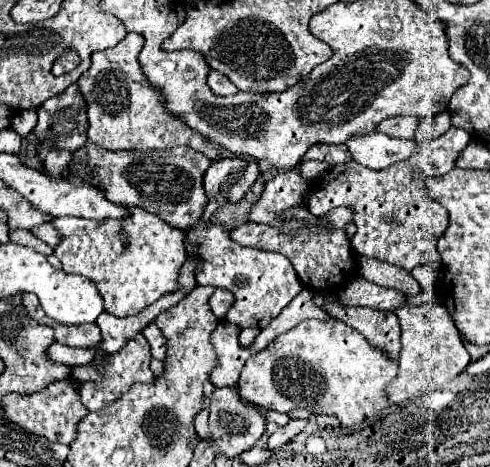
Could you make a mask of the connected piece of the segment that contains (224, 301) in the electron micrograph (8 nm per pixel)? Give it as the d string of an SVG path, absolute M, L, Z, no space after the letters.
M223 288L215 290L215 294L209 298L209 306L211 306L213 314L219 320L223 320L225 314L227 314L227 310L229 310L229 290L223 290Z

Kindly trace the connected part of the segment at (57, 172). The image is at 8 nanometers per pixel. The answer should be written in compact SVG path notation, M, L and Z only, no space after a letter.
M49 150L47 156L45 156L45 162L43 162L43 168L45 168L49 178L61 180L69 162L71 162L71 152L69 150Z

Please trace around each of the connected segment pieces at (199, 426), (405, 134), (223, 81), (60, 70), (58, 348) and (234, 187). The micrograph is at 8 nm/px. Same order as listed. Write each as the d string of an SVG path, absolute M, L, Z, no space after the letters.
M201 408L197 414L195 414L195 430L199 436L207 436L209 430L207 430L207 408Z
M395 116L395 118L383 120L379 126L379 132L395 138L415 138L419 122L421 122L419 116Z
M211 72L207 78L207 84L217 96L231 96L237 92L235 86L225 78L225 74L219 74L219 72Z
M67 50L57 62L55 62L55 66L53 66L53 74L65 74L65 72L69 72L69 70L73 70L73 66L77 66L79 64L79 56L75 54L75 52L71 52L71 50Z
M57 342L49 346L46 354L47 358L49 358L53 364L67 364L67 366L87 364L87 362L93 360L93 350L72 348Z
M221 158L211 162L203 174L203 186L209 198L209 204L201 216L203 222L209 222L211 214L225 202L239 202L243 194L259 176L259 166L255 160L247 158Z

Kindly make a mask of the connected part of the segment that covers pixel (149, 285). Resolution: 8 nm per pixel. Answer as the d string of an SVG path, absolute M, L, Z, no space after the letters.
M125 206L125 218L107 218L103 222L77 218L77 216L59 216L51 224L59 232L59 244L55 246L55 256L61 260L67 274L83 274L97 284L99 294L105 300L105 310L115 316L133 316L153 304L167 292L177 290L177 274L185 262L185 232L171 228L159 216L149 214L137 206Z

